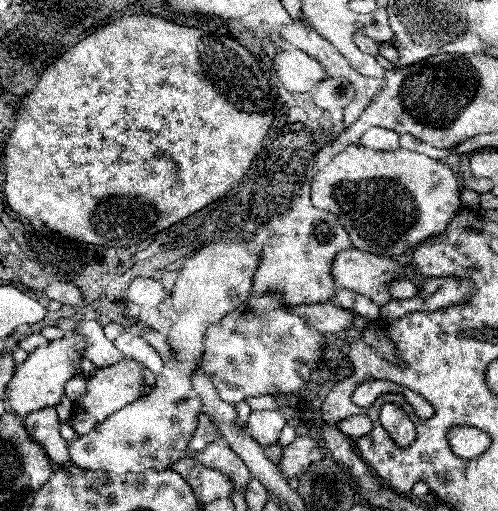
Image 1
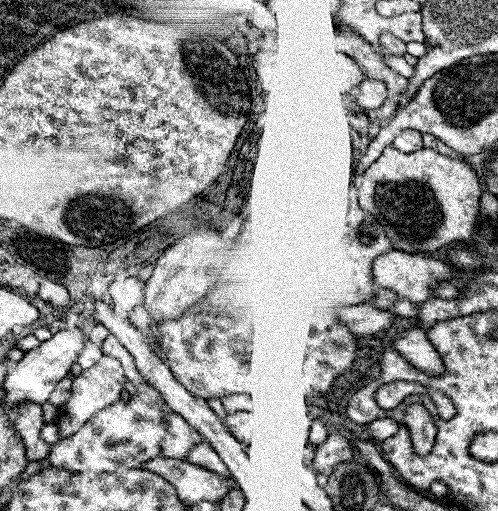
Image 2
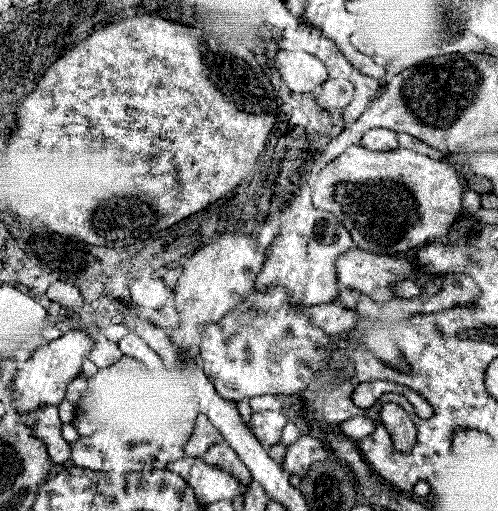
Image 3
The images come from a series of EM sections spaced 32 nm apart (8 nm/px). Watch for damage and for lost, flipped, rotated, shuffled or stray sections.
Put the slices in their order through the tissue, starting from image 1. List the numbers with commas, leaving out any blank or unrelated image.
1, 3, 2

